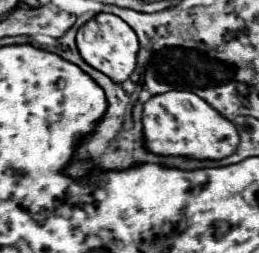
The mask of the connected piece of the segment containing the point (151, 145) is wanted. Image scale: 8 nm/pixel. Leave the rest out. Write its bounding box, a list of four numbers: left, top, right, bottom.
[142,91,238,161]

